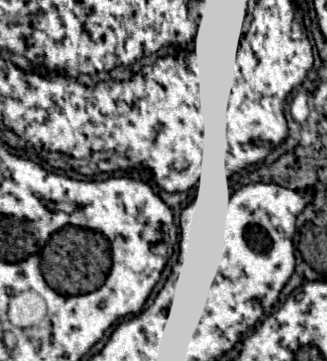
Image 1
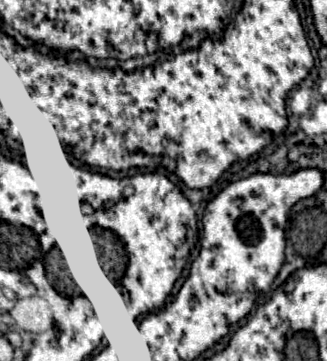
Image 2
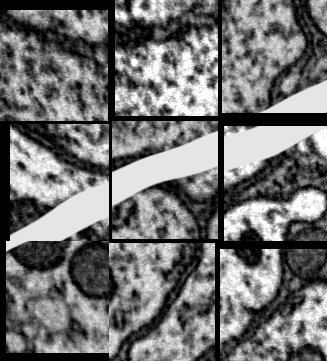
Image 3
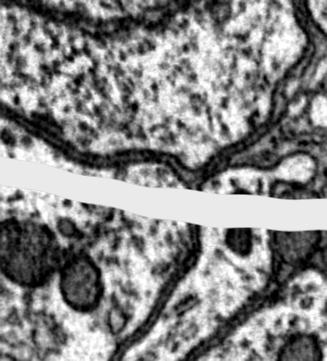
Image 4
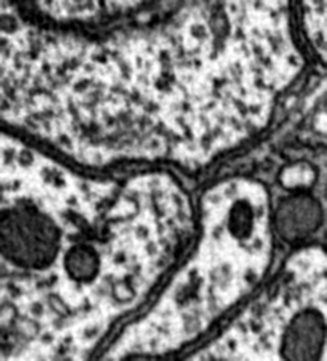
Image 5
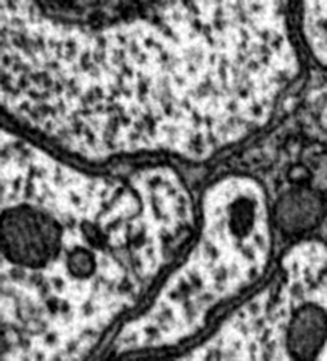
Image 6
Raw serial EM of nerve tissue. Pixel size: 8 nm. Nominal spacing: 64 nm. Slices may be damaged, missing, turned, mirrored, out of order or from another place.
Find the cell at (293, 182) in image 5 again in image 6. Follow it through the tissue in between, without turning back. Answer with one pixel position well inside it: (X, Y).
(299, 174)

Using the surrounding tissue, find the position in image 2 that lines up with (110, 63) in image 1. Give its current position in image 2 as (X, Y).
(139, 60)

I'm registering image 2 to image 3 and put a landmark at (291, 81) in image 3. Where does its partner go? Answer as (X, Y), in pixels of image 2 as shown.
(304, 96)

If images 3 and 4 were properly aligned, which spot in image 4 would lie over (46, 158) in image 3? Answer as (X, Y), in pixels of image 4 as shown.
(44, 155)

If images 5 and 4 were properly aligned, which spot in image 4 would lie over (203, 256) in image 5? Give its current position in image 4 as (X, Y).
(202, 267)

